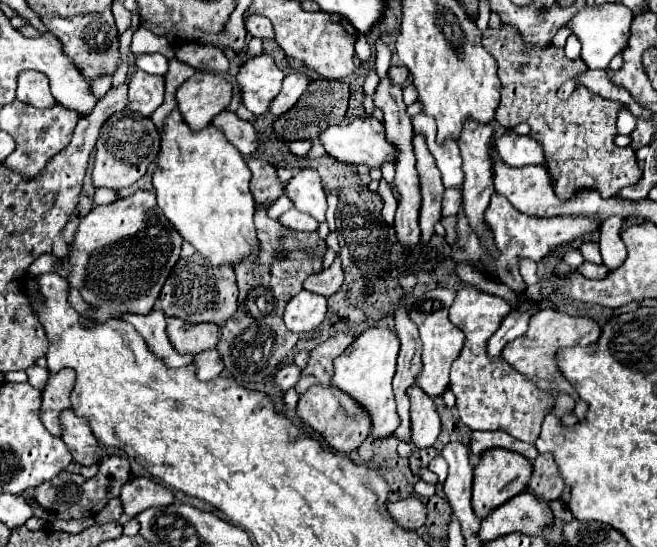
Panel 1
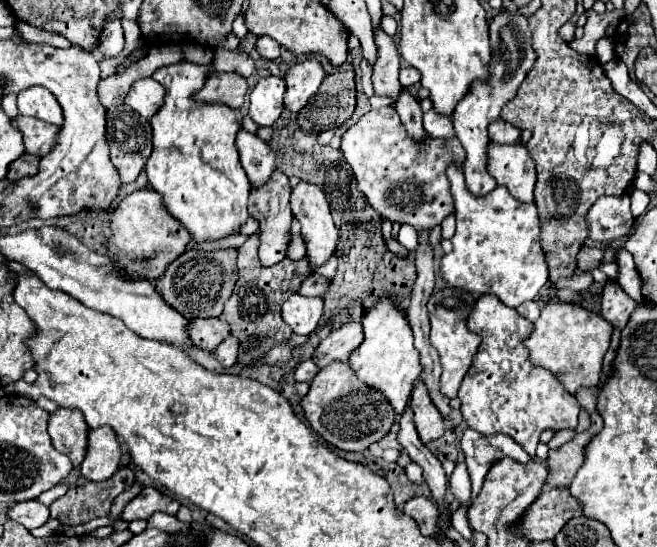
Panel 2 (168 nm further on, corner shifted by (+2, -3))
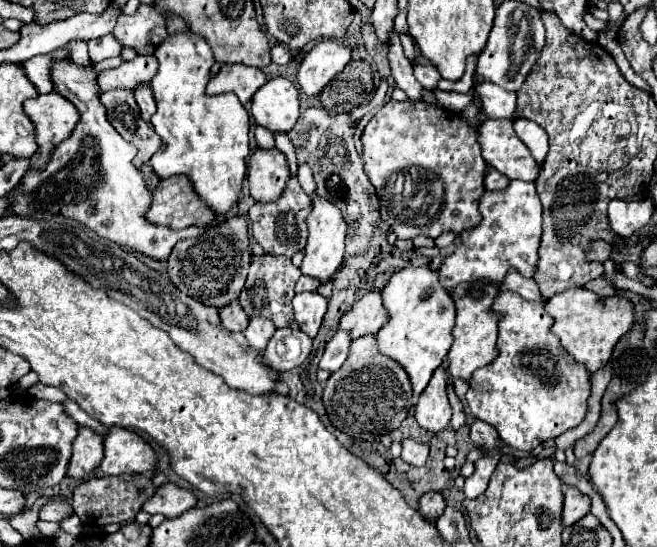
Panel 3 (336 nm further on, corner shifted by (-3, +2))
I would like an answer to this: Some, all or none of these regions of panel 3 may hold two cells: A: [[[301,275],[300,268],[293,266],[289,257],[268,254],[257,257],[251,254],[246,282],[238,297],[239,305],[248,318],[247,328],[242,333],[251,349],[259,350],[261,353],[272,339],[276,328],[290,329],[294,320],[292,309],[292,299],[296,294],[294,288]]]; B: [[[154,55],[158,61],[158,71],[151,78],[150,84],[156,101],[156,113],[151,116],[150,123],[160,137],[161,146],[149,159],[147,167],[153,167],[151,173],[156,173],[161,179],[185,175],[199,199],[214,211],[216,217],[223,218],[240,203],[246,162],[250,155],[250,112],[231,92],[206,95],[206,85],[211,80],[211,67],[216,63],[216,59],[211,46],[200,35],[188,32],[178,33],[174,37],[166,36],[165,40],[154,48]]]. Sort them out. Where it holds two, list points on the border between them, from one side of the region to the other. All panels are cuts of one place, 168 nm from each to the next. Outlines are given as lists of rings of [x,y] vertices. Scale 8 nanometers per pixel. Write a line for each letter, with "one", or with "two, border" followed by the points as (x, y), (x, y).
A: two, border (248, 320), (257, 316), (263, 316), (275, 328)
B: one

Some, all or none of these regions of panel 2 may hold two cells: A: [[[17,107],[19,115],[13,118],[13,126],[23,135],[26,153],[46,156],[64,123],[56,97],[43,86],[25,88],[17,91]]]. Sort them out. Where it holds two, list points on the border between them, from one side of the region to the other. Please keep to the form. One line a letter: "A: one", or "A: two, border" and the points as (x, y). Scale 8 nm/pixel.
A: two, border (19, 115), (38, 117), (47, 124), (60, 127)

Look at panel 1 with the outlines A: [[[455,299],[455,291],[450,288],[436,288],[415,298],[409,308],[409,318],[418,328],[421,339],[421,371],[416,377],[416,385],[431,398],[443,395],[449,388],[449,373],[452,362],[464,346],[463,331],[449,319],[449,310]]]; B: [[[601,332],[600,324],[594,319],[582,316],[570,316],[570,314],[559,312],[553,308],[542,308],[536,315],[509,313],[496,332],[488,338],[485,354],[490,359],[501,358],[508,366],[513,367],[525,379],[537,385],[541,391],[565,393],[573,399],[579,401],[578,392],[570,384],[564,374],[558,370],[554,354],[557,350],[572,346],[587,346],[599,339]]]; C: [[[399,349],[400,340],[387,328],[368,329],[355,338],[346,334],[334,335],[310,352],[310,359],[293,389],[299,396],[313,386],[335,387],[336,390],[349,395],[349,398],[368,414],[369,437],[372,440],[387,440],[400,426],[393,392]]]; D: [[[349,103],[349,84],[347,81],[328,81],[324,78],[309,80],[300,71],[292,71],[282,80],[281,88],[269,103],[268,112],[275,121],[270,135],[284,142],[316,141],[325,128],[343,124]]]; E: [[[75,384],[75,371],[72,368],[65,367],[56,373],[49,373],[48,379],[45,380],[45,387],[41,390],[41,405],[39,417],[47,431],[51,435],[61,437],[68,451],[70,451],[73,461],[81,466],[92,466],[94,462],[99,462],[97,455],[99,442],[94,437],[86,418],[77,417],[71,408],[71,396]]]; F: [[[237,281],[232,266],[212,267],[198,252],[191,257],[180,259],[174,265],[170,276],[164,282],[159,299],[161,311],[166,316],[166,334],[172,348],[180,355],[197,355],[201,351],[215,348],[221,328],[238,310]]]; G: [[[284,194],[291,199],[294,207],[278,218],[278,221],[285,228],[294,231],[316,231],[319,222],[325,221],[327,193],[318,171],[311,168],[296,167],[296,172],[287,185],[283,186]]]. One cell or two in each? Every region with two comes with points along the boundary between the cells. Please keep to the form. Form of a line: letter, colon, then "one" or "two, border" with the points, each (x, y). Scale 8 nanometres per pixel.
A: one
B: two, border (531, 316), (528, 319), (527, 328), (501, 351), (501, 357)
C: two, border (355, 338), (332, 362), (332, 371), (329, 378), (330, 385)
D: two, border (311, 81), (294, 104), (275, 118)
E: two, border (70, 408), (64, 408), (57, 416), (60, 435)
F: two, border (166, 317), (176, 316), (190, 323), (214, 322), (221, 327)
G: two, border (294, 207), (311, 215), (318, 222)

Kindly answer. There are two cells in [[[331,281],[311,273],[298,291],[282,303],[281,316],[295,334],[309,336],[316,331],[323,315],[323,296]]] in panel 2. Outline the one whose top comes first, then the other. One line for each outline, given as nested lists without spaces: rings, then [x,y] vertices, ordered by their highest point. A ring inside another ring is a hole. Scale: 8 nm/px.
[[[311,273],[298,287],[298,294],[306,297],[323,297],[328,291],[331,281],[320,274]]]
[[[292,294],[292,297],[282,303],[281,316],[295,334],[309,336],[324,318],[323,297]]]

